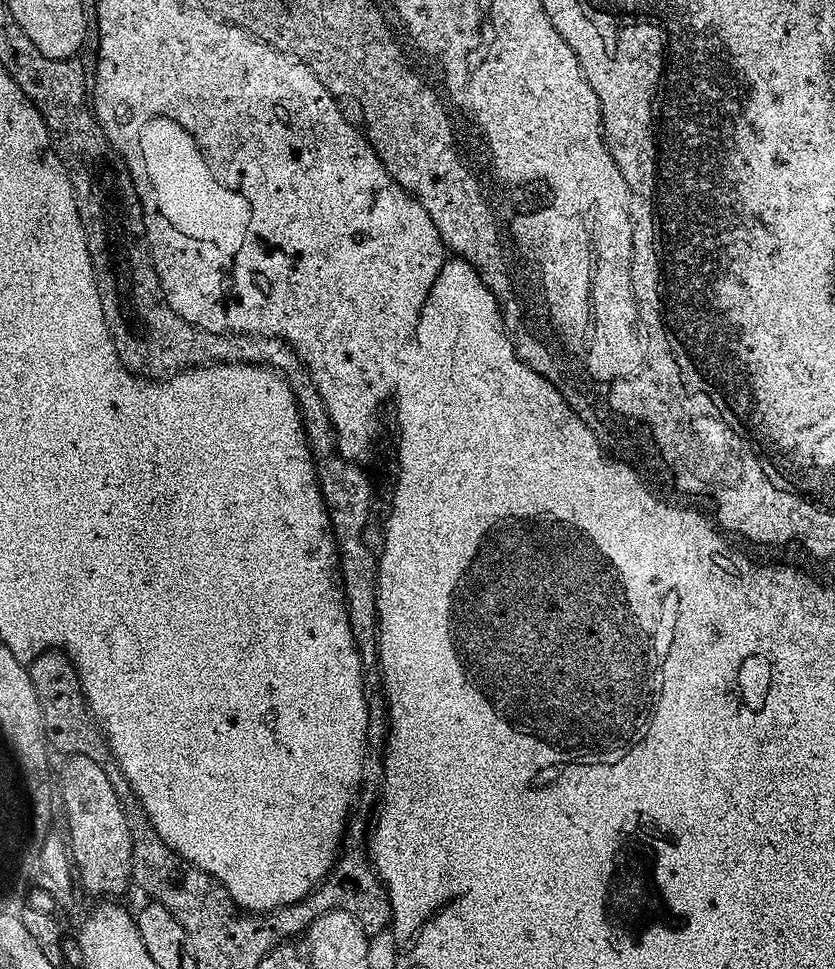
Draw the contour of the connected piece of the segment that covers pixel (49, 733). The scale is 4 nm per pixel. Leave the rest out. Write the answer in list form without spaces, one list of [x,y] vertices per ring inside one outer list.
[[[49,650],[36,657],[27,669],[42,710],[45,741],[55,751],[57,748],[64,752],[60,754],[80,754],[80,704],[85,699],[72,659],[62,650]]]

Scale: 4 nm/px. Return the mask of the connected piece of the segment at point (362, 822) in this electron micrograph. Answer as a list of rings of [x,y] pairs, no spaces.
[[[354,805],[352,814],[348,846],[358,846],[358,848],[352,848],[344,856],[344,866],[340,866],[336,870],[336,874],[331,875],[327,885],[316,889],[296,904],[273,909],[268,914],[268,924],[272,924],[272,943],[275,946],[282,941],[291,939],[290,936],[298,932],[303,933],[312,924],[314,918],[321,917],[322,914],[334,909],[341,909],[354,916],[363,925],[365,932],[369,934],[385,929],[389,925],[390,921],[384,916],[384,907],[388,902],[372,902],[372,884],[374,886],[378,886],[378,884],[372,878],[372,874],[370,874],[370,870],[362,858],[362,850],[360,850],[362,828],[368,828],[369,811],[366,808],[356,808]]]

